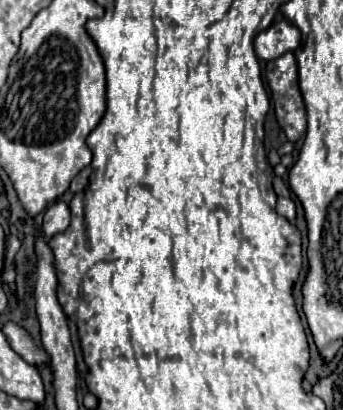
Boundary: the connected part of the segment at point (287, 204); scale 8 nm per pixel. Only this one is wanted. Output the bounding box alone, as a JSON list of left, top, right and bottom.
[277,198,295,222]

